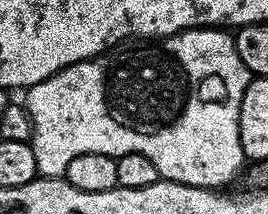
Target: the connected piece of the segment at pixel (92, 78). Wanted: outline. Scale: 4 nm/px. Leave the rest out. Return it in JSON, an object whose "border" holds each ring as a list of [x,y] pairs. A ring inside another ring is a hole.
{"border":[[[199,28],[197,30],[182,30],[161,40],[142,40],[137,44],[126,44],[121,48],[111,48],[96,58],[72,64],[44,80],[40,84],[29,87],[25,91],[24,105],[30,119],[34,122],[34,135],[30,137],[30,147],[36,156],[36,168],[43,178],[61,178],[66,173],[68,164],[76,160],[76,156],[84,156],[88,152],[100,152],[113,158],[124,156],[128,152],[140,152],[156,164],[159,175],[165,181],[192,184],[193,186],[208,186],[222,188],[238,174],[238,169],[244,163],[242,145],[240,144],[240,104],[244,100],[244,92],[252,80],[249,68],[240,60],[236,52],[233,37],[222,28]]]}

